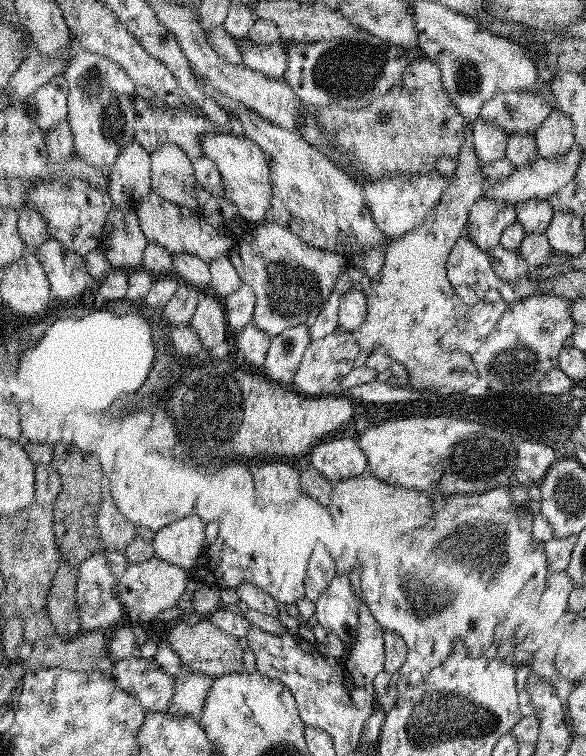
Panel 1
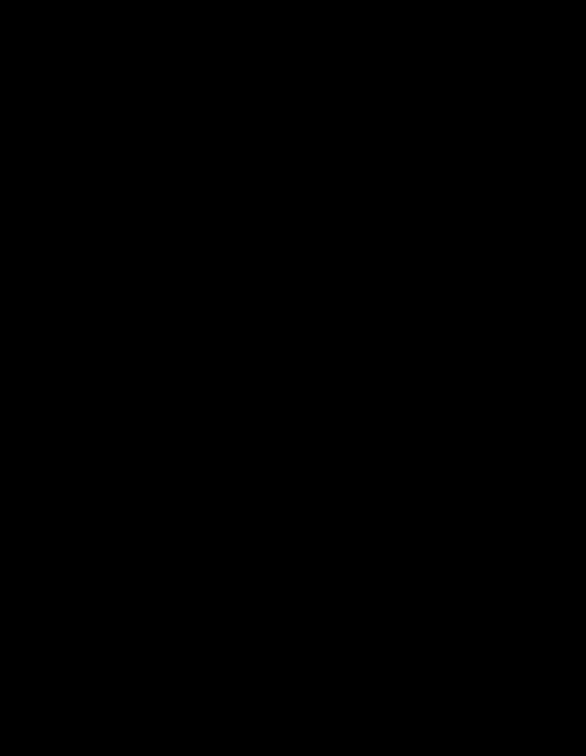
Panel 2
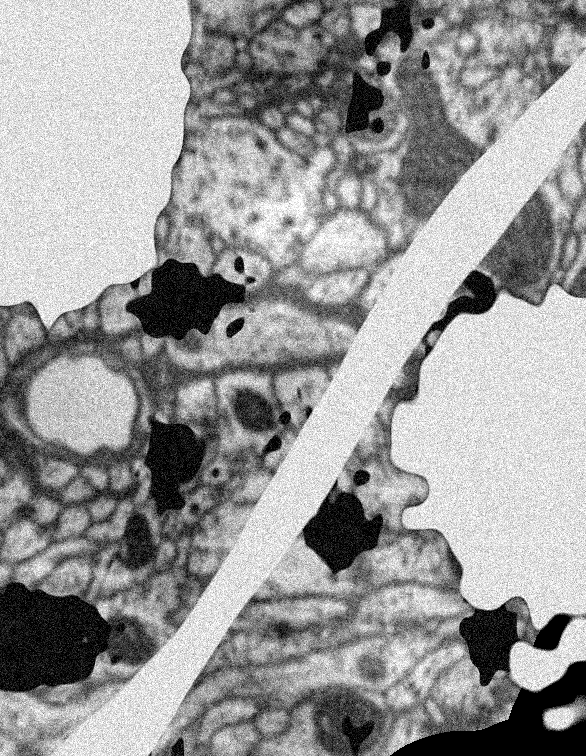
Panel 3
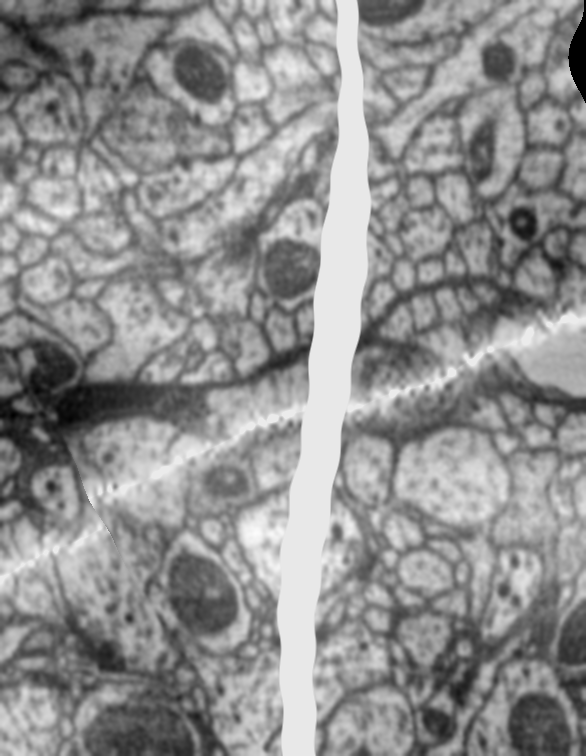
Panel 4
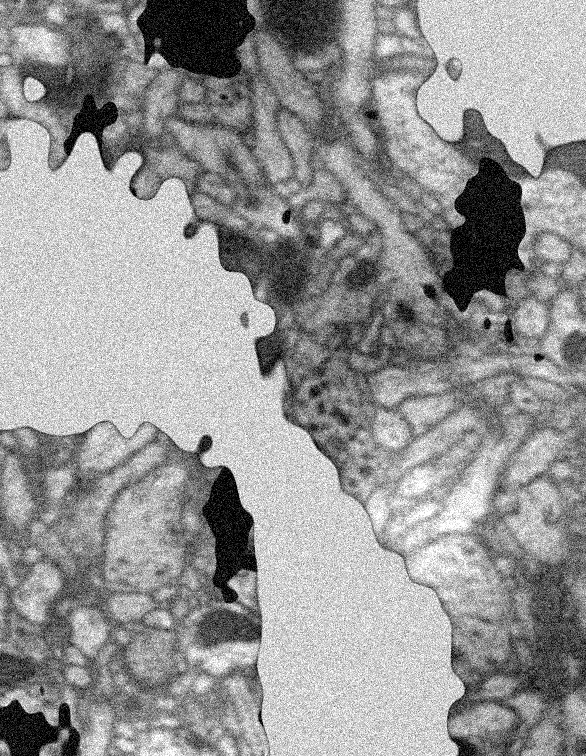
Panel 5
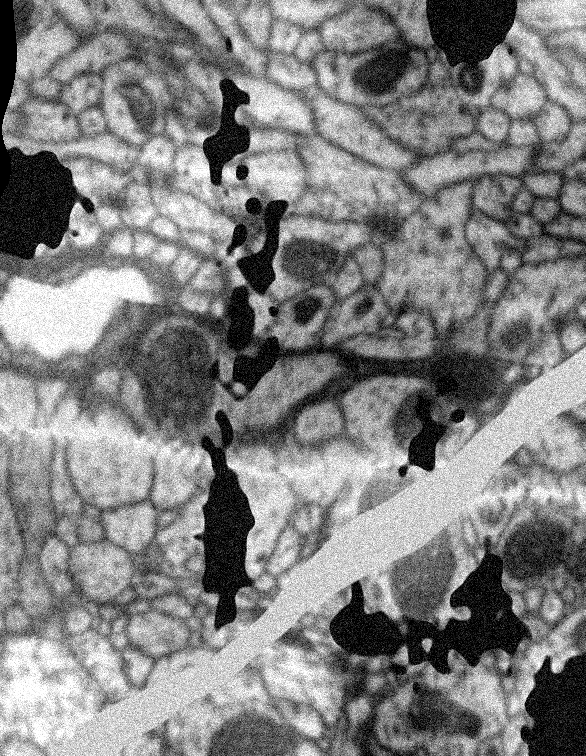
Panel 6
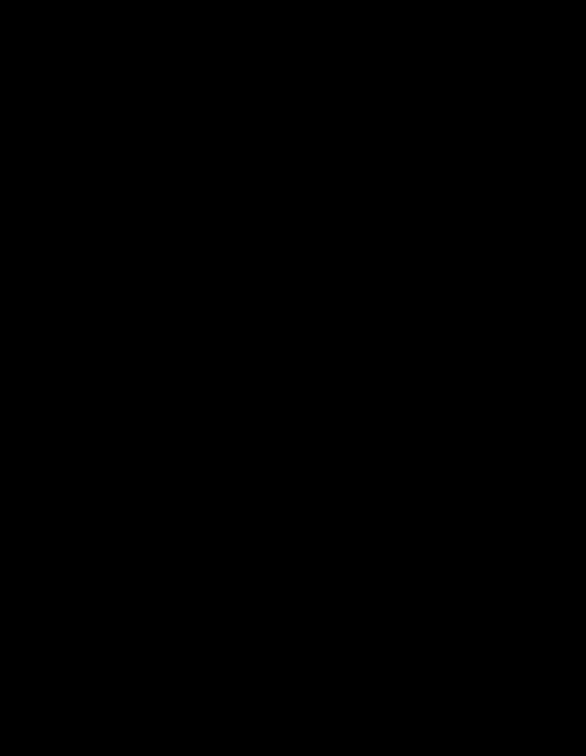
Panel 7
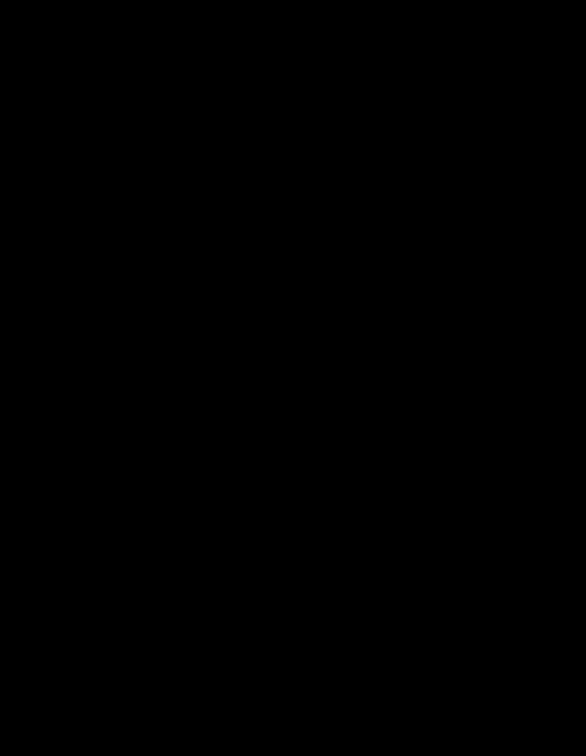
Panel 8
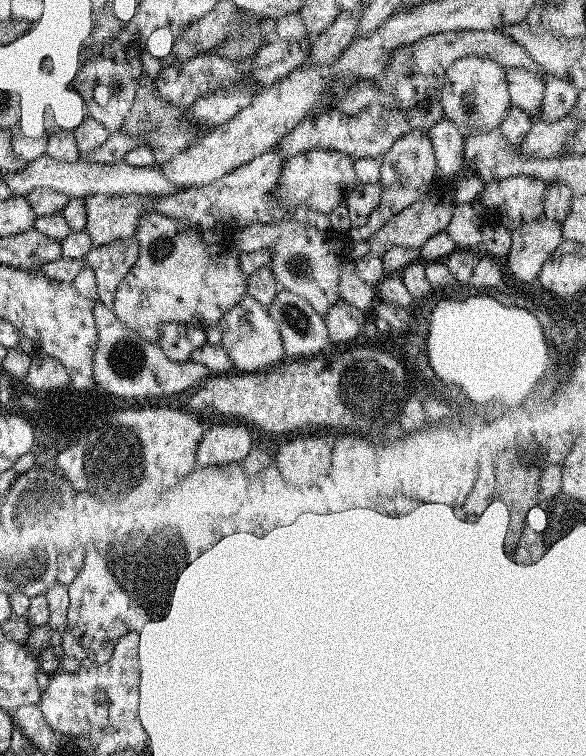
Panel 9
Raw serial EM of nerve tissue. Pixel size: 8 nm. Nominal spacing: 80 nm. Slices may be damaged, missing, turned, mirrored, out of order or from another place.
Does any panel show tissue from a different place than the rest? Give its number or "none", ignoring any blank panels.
5

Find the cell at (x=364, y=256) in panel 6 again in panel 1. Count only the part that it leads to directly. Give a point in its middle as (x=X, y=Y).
(x=352, y=307)

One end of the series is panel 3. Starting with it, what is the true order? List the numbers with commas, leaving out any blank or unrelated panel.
3, 9, 6, 1, 4

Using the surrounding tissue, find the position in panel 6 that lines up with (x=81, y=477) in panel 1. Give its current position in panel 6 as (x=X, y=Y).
(x=36, y=458)

